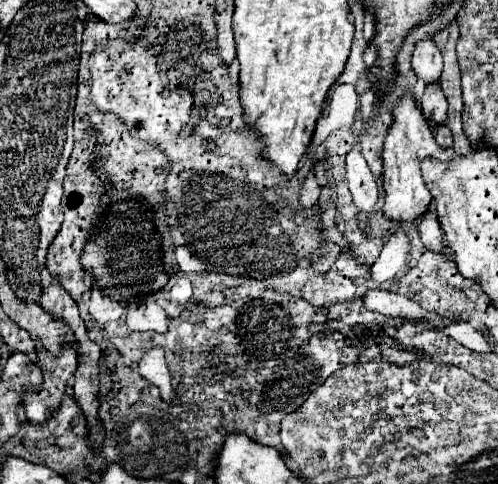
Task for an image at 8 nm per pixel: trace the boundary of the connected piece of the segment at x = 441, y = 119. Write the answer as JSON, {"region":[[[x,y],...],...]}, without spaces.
{"region":[[[438,83],[426,87],[426,93],[422,97],[420,107],[422,107],[422,113],[424,113],[428,123],[434,123],[434,127],[446,125],[446,119],[448,119],[446,109],[448,109],[448,105],[446,105],[446,97],[444,97]]]}

